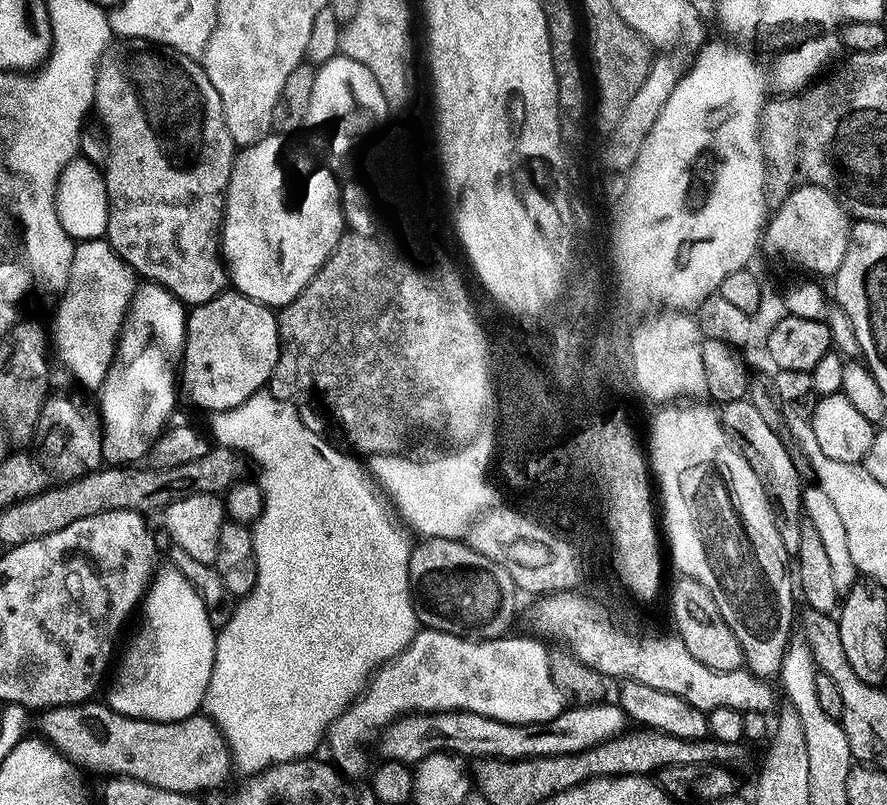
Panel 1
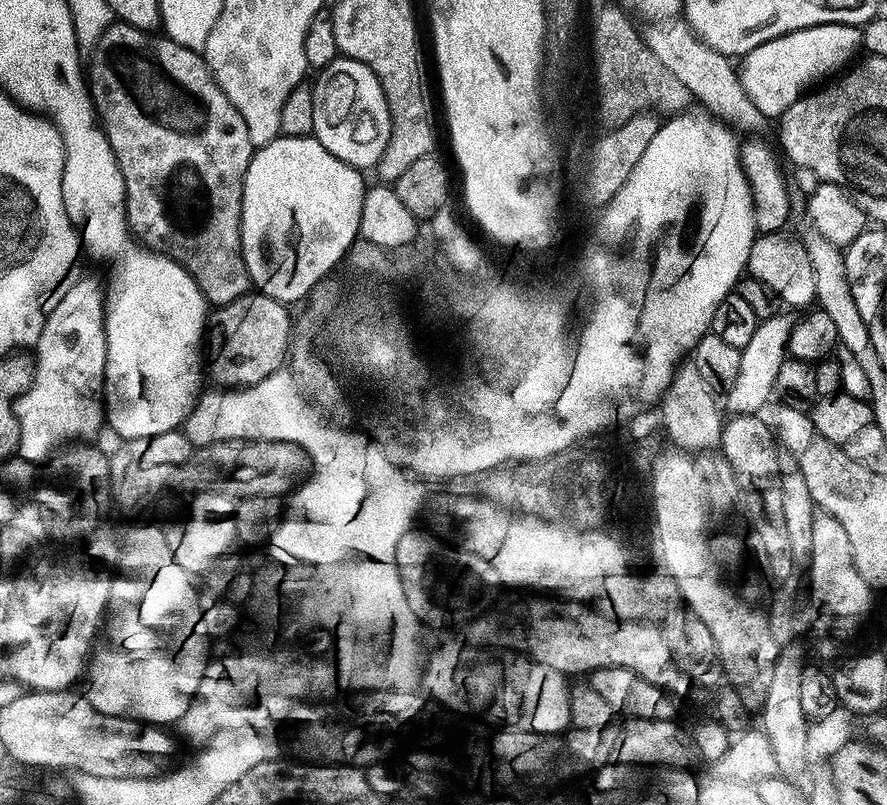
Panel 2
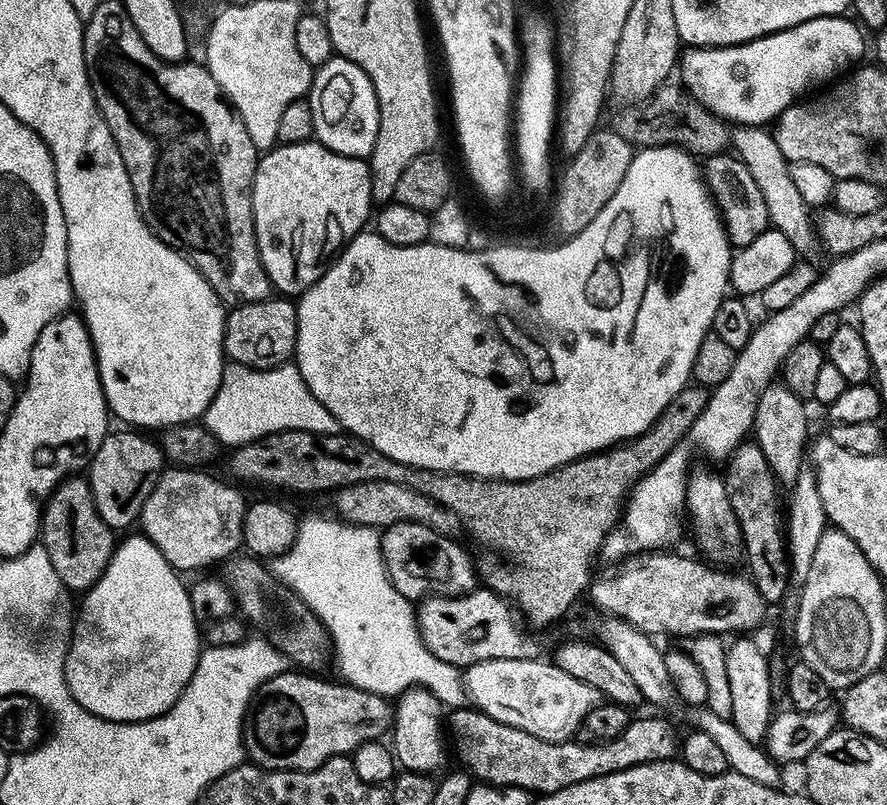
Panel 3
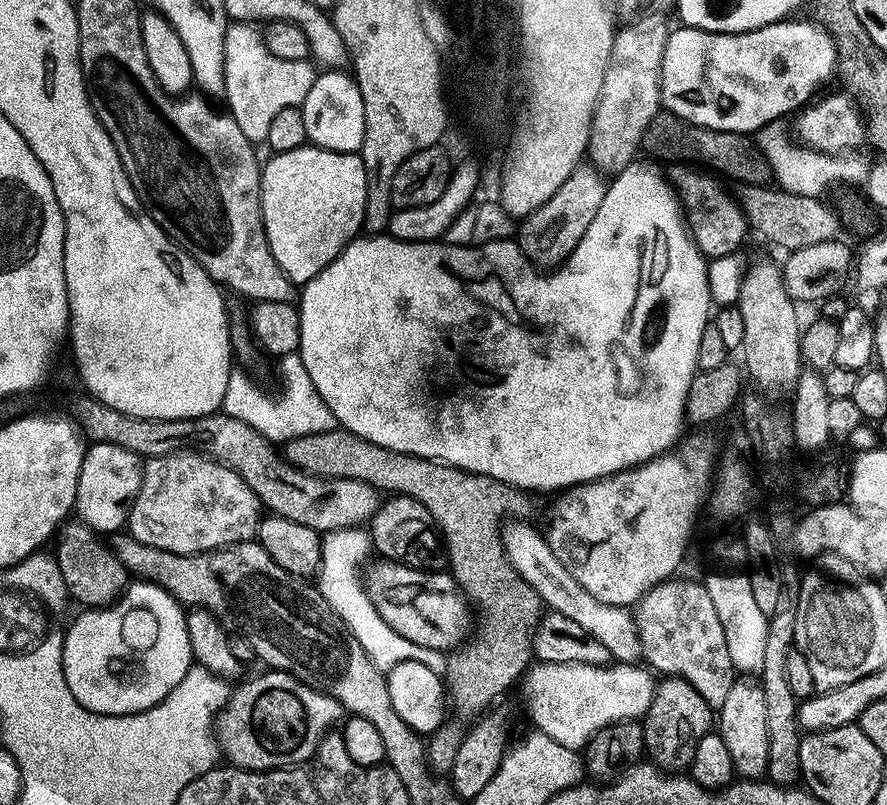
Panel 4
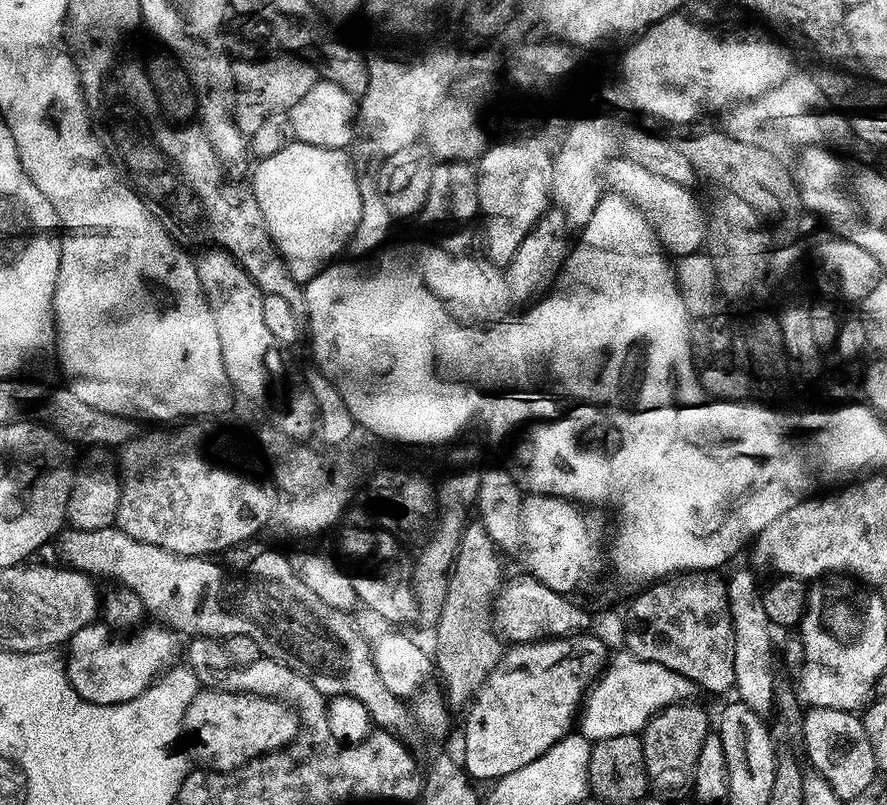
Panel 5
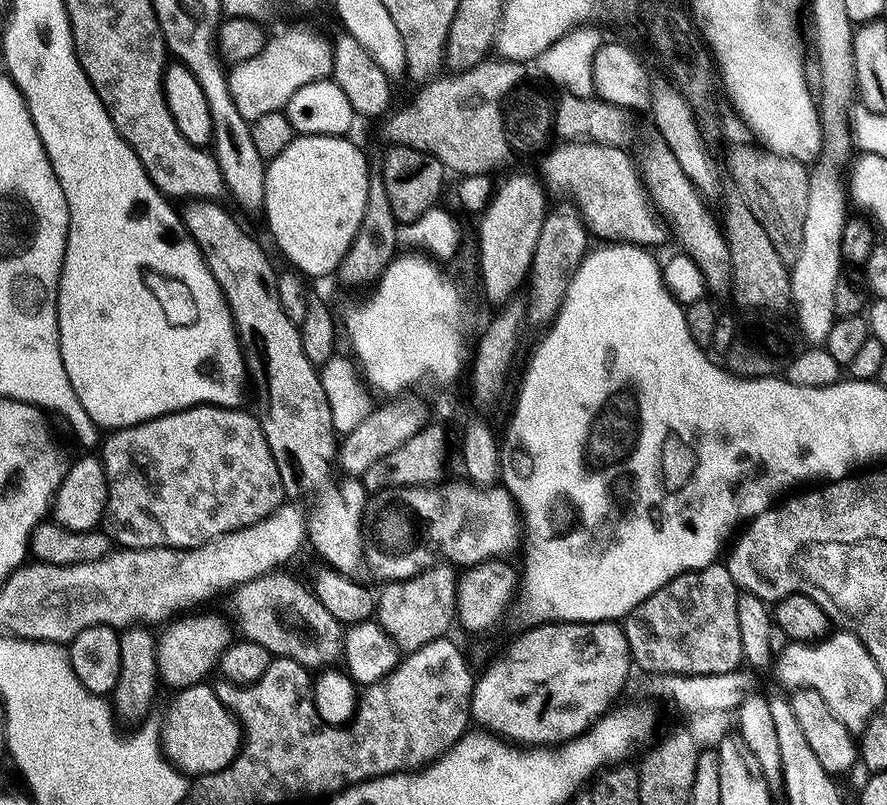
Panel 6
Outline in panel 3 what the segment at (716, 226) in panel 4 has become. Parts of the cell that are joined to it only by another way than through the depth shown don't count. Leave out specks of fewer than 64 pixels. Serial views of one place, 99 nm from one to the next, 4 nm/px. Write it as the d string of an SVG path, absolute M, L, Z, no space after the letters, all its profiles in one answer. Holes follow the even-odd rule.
M735 154L710 156L703 161L702 179L708 185L708 195L724 221L724 230L728 243L733 249L744 248L770 228L766 198L762 198L762 190L758 190L758 182L750 175L750 170Z

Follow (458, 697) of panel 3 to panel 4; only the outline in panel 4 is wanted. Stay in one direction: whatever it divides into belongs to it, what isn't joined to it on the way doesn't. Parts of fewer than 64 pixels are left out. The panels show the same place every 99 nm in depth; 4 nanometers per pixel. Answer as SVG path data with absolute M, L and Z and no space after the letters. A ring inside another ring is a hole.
M359 527L338 529L323 537L318 587L325 602L340 616L344 627L360 643L362 650L366 650L375 668L389 670L400 662L413 660L422 662L436 673L443 673L446 668L445 653L410 642L410 638L398 634L398 630L390 630L382 614L378 614L374 602L368 597L368 589L362 579L362 568L360 572L360 563L367 558L368 552L370 553L369 533Z

